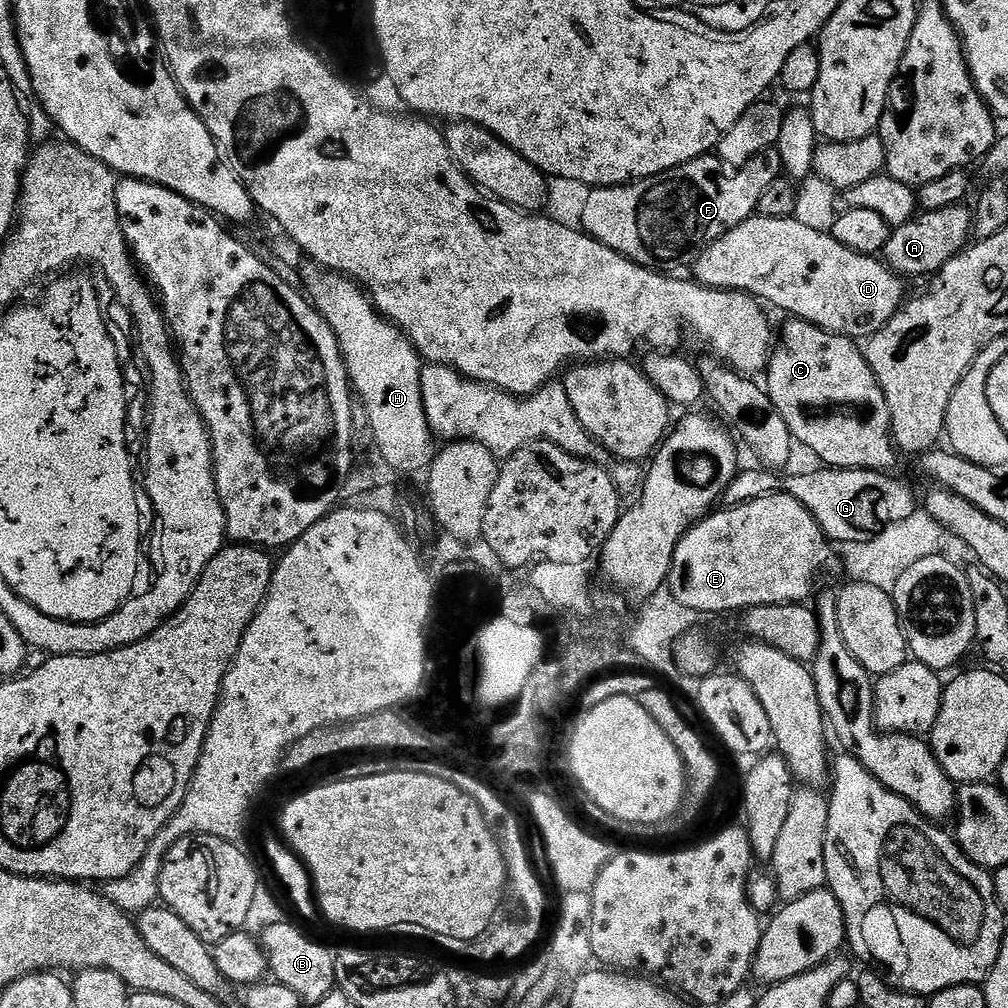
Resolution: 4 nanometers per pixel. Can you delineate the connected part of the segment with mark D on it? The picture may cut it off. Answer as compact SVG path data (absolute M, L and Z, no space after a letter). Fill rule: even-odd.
M753 214L750 219L742 221L738 226L734 226L726 234L722 234L722 238L718 238L710 247L696 259L694 265L694 279L697 284L703 288L717 288L718 290L726 290L728 292L744 292L748 296L755 296L757 300L765 305L773 304L776 308L781 308L782 311L788 312L789 317L797 320L805 320L814 326L818 326L827 332L833 332L835 336L850 336L853 338L867 338L873 336L878 330L882 330L882 326L886 326L886 322L890 322L890 318L894 318L894 314L900 311L905 303L904 284L905 281L896 273L888 269L888 265L883 259L876 256L863 256L854 250L850 250L846 246L842 246L842 242L838 242L827 231L819 232L816 229L810 229L807 226L802 226L795 218L789 217L764 217Z

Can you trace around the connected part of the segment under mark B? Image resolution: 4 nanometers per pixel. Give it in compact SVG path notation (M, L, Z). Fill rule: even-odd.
M283 922L270 926L258 936L258 939L265 956L268 957L268 972L276 975L273 976L275 983L294 990L294 994L298 994L301 1005L314 1006L322 1002L322 998L326 998L326 994L330 994L336 988L336 952L316 940L311 940L302 929L295 928L290 922Z

